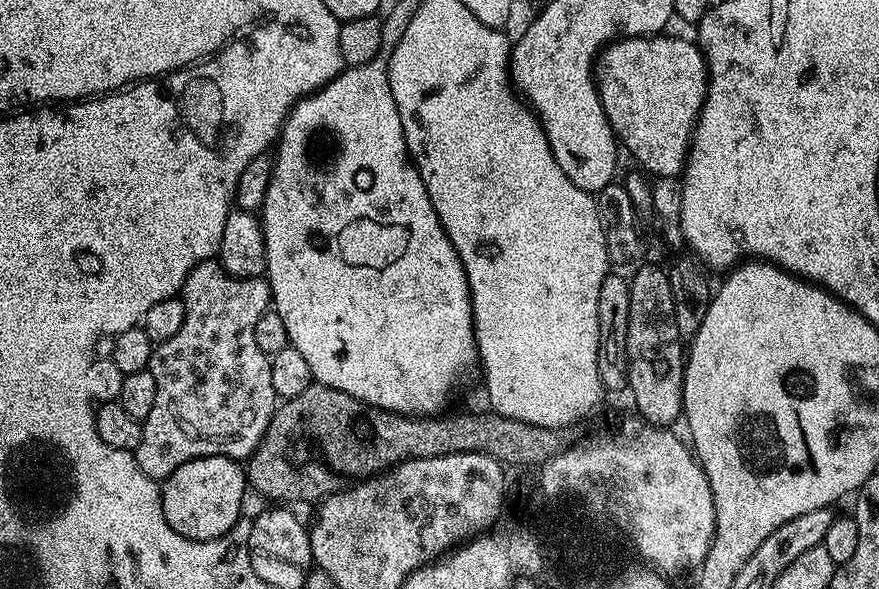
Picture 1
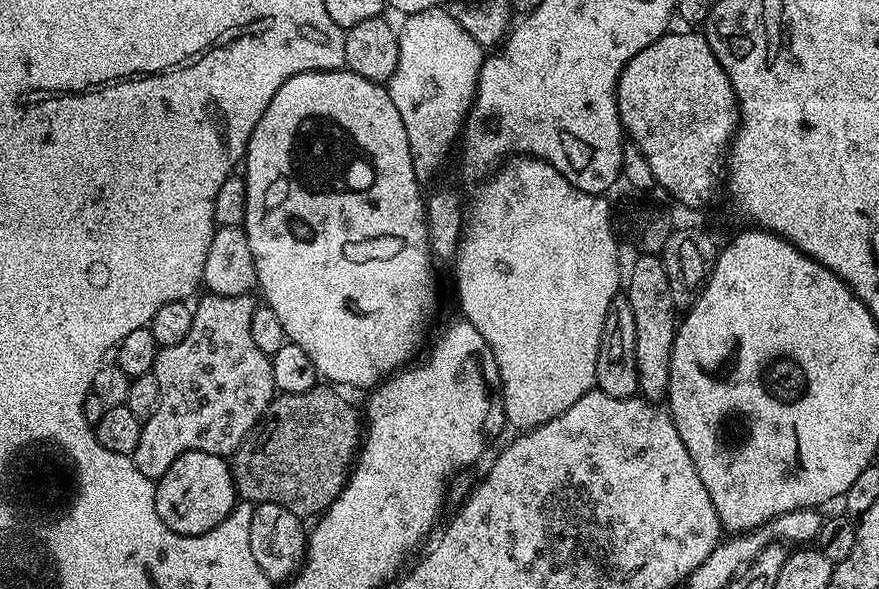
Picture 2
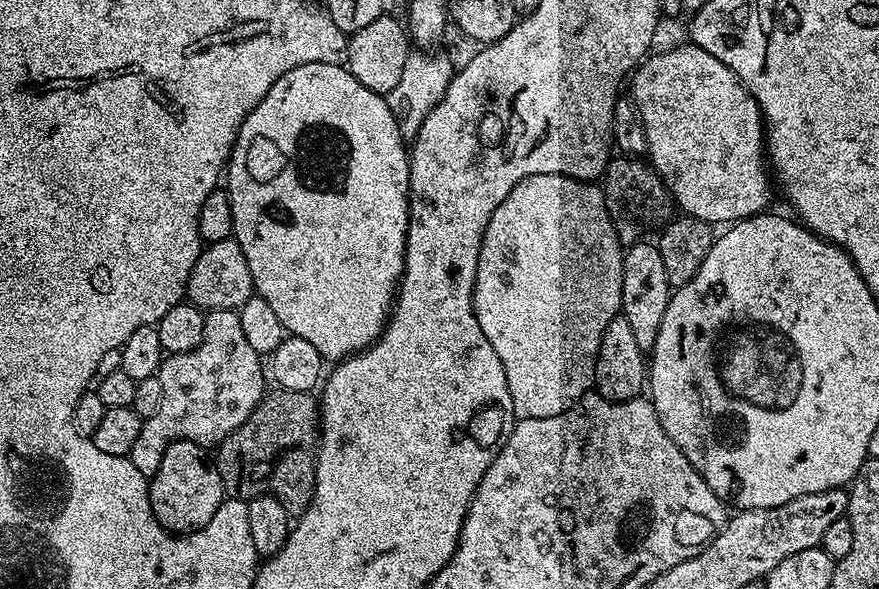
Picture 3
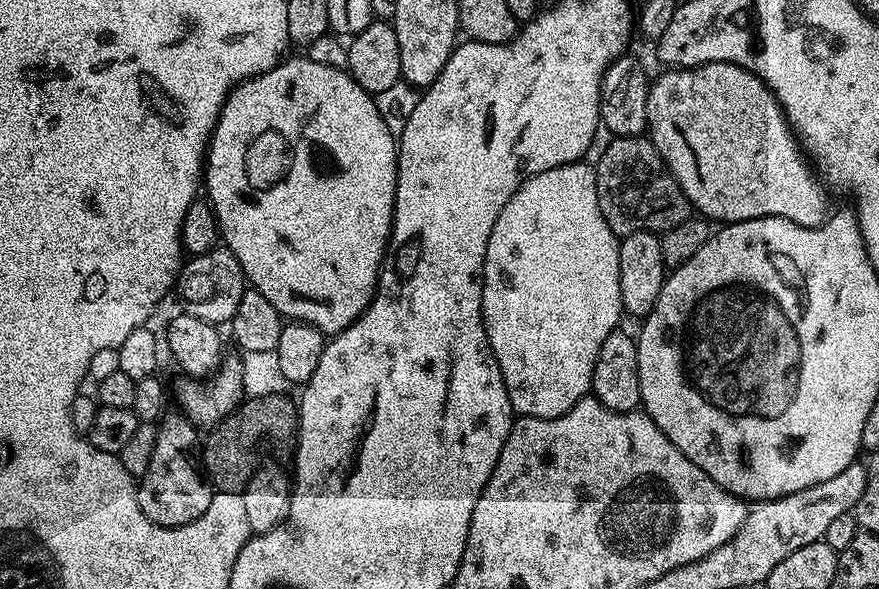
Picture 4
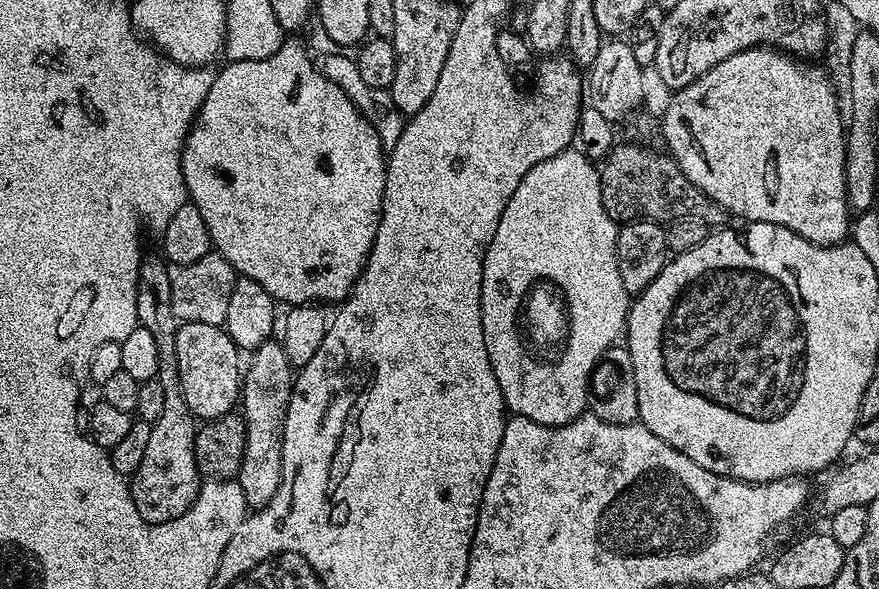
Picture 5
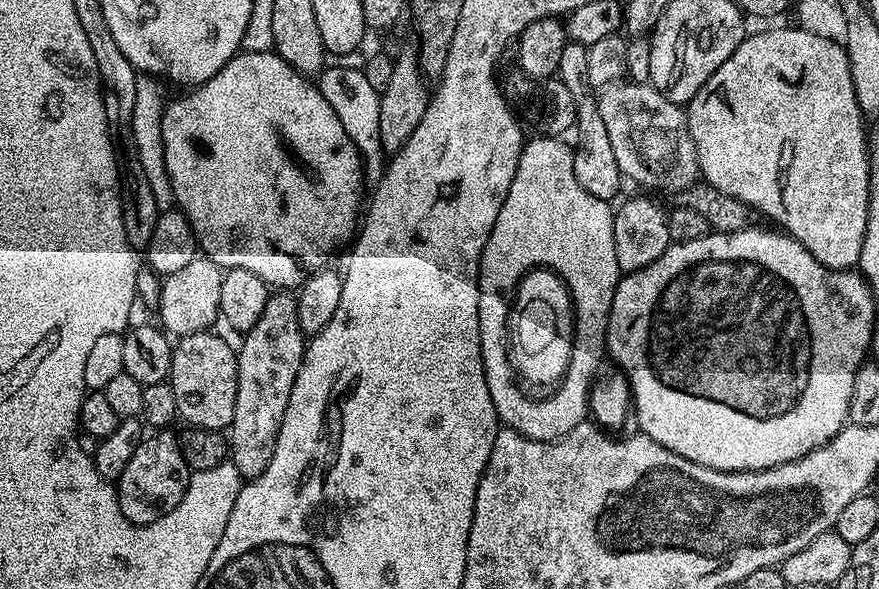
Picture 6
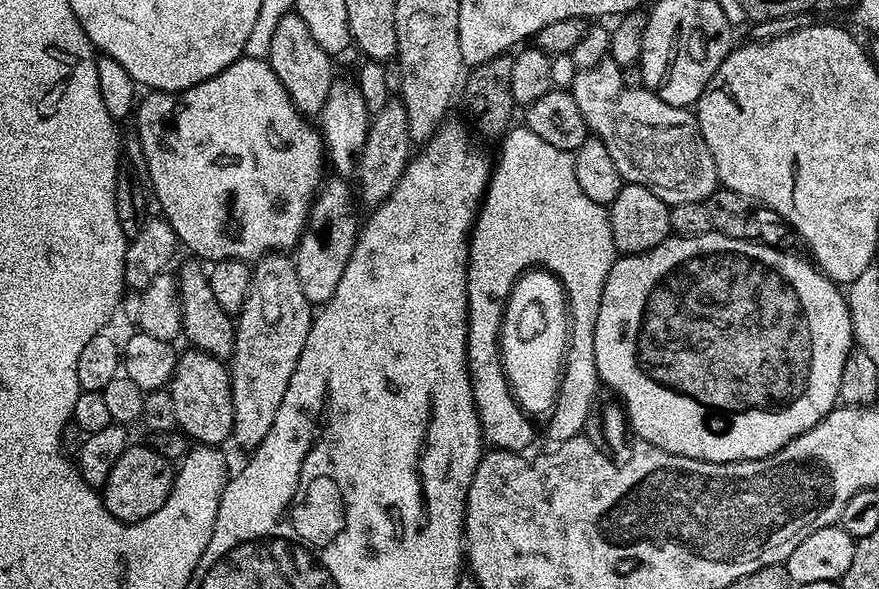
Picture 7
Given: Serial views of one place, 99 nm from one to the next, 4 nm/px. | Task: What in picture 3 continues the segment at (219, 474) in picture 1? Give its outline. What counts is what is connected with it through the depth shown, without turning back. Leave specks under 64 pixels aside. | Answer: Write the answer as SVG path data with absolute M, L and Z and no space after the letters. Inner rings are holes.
M176 440L166 446L166 454L162 454L162 462L150 478L148 497L154 518L167 532L187 534L197 532L211 522L214 514L218 514L218 506L224 503L226 493L206 449L189 440Z

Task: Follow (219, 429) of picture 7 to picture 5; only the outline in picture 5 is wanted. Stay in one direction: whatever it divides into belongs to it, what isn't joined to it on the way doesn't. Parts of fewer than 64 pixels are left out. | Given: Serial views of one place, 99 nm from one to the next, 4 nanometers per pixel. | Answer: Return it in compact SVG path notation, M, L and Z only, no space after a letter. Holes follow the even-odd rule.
M183 321L176 329L176 353L180 393L197 421L216 420L237 407L242 396L242 352L221 325Z

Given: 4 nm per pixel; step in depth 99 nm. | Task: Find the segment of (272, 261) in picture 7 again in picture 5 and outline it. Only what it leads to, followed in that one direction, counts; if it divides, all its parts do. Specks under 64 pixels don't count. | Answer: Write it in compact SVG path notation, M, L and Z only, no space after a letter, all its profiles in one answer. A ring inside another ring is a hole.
M275 339L267 340L251 353L252 361L247 361L246 371L242 376L242 415L246 424L246 442L242 454L242 466L238 482L242 486L242 494L246 498L249 509L264 508L278 494L278 486L282 482L282 442L284 441L284 419L288 403L292 397L294 369L286 358L286 350Z

